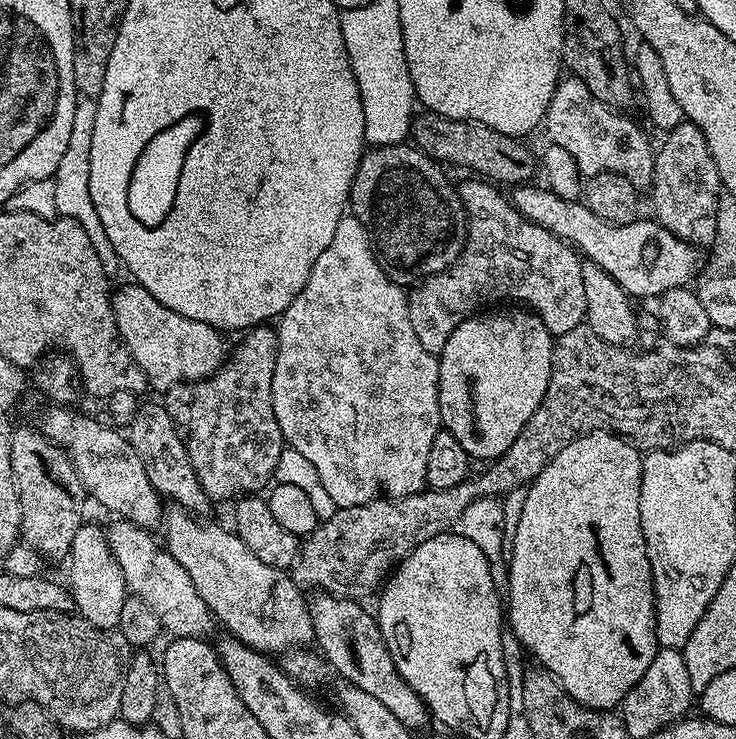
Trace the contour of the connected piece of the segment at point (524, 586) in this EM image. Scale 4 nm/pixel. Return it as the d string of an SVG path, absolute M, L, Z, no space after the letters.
M597 430L570 442L527 485L522 506L522 519L518 521L518 534L514 534L514 550L508 564L508 596L506 592L506 624L516 640L533 656L539 667L551 676L574 698L587 708L612 710L623 705L626 694L634 690L638 678L646 674L650 662L658 651L656 643L656 592L652 589L652 567L646 550L646 538L640 521L640 487L642 486L641 449L614 432Z

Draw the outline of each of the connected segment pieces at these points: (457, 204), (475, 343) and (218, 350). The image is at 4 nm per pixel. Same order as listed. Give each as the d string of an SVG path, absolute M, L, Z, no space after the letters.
M408 142L397 144L394 150L384 155L381 149L369 147L366 156L369 161L384 157L380 160L381 168L374 169L372 176L364 176L363 171L354 174L350 212L366 226L378 266L401 286L415 286L427 276L446 271L462 254L464 243L468 241L468 219L459 191L444 177L445 169Z
M488 310L465 318L438 353L440 422L446 431L458 438L458 442L462 442L462 450L466 450L473 461L491 462L510 450L514 438L522 434L526 422L530 422L534 410L538 410L546 394L552 369L554 337L546 330L540 317L531 310L496 311L500 310Z
M127 283L111 293L114 322L124 349L132 355L149 385L157 388L157 393L163 394L176 384L207 380L224 365L230 348L224 345L220 337L223 335L217 329L162 306L162 302L140 284Z

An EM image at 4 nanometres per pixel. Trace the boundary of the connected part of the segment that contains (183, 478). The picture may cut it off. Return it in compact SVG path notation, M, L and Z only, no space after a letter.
M141 403L127 427L126 438L135 453L138 454L139 461L146 470L146 476L156 492L165 499L170 498L171 503L183 508L184 511L198 518L204 517L203 515L212 507L212 502L202 490L197 475L194 474L193 464L189 460L183 437L170 418L169 412L165 410L163 403Z

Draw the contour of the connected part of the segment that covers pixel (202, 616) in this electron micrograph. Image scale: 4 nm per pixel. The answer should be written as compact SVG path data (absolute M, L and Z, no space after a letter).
M123 518L113 519L112 525L107 525L106 535L108 545L118 562L118 570L122 570L122 578L126 582L129 593L144 600L146 606L157 616L161 629L169 637L198 636L207 637L208 631L214 625L212 611L202 602L194 582L190 582L190 574L178 566L178 562L168 553L167 547L156 540L151 531L140 528Z

